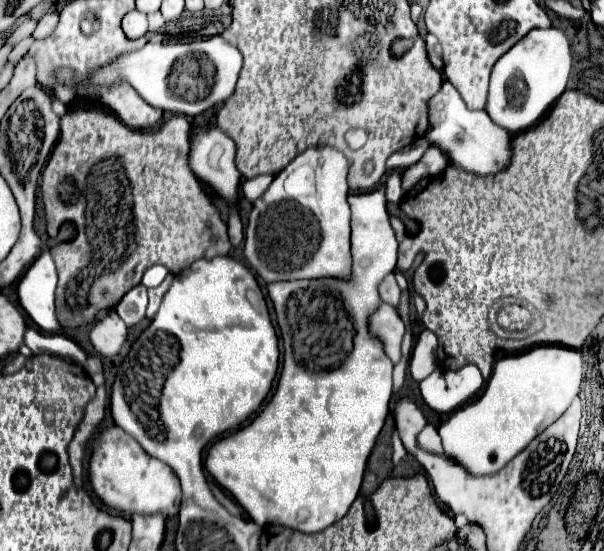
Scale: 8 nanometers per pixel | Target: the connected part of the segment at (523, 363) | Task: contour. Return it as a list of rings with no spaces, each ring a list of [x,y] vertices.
[[[537,346],[525,354],[503,358],[495,364],[493,374],[483,390],[483,394],[455,410],[447,422],[439,426],[439,436],[443,440],[443,448],[447,456],[451,456],[457,464],[465,466],[475,474],[491,474],[499,472],[503,464],[507,464],[513,456],[517,456],[539,432],[543,432],[549,424],[553,424],[577,396],[583,382],[583,358],[579,350],[563,348],[563,346]]]

